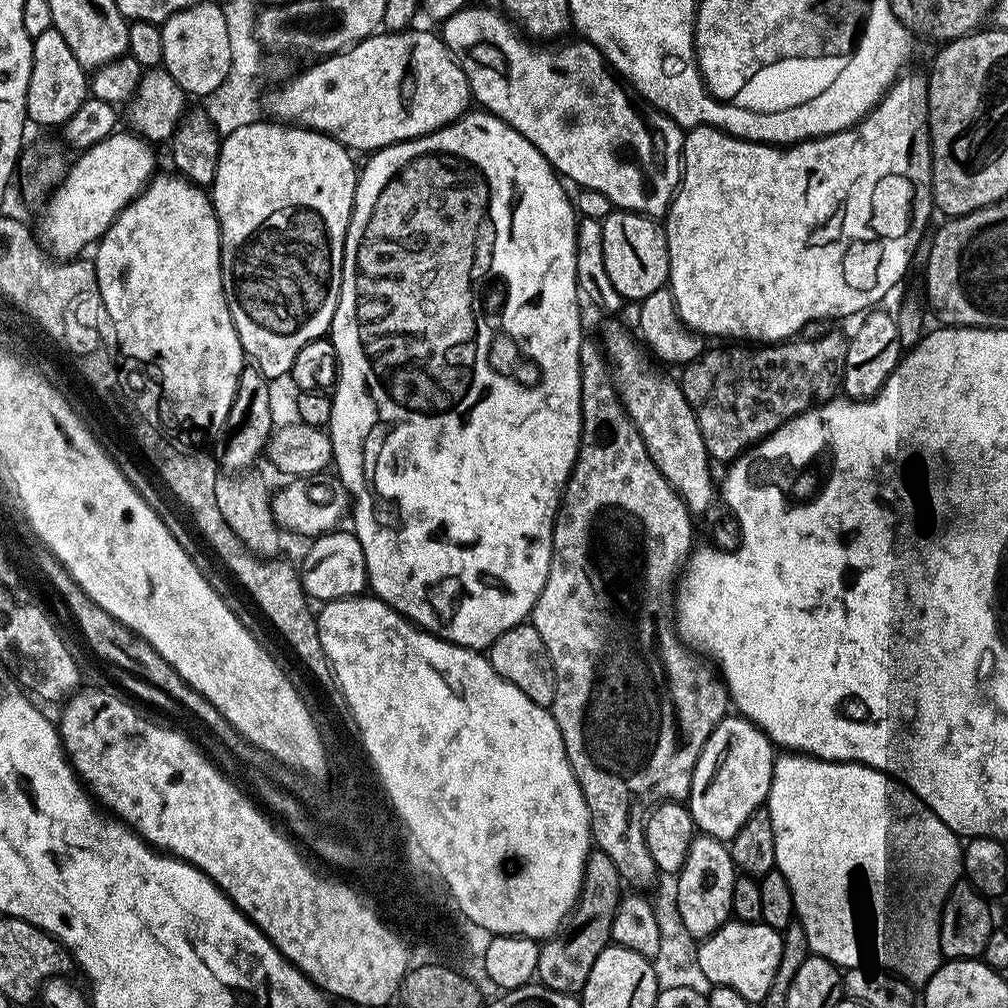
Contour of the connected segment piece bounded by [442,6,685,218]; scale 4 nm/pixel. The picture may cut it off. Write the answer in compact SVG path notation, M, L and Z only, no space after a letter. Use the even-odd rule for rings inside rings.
M466 6L461 12L456 12L450 19L443 21L442 39L449 52L458 61L461 70L466 74L468 86L471 95L474 97L481 109L497 116L499 120L504 120L522 138L530 141L539 152L548 160L548 163L556 169L557 173L565 181L573 180L576 186L580 188L589 188L598 190L610 198L610 202L617 209L624 209L627 212L643 213L646 216L660 218L668 211L668 206L672 202L672 197L676 195L676 190L680 182L680 173L682 171L682 153L684 151L685 133L674 121L668 117L665 112L652 107L646 100L641 100L631 87L626 86L625 81L610 67L608 60L601 54L593 44L579 42L580 44L568 44L565 48L560 48L557 52L535 52L529 41L523 35L516 36L517 29L499 11L491 12L488 8L472 8Z

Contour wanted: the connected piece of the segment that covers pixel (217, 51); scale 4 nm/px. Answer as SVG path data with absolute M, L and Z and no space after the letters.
M219 3L204 4L183 8L164 21L160 28L164 63L162 67L178 82L180 89L189 97L205 98L212 91L222 87L230 70L229 35L226 21Z

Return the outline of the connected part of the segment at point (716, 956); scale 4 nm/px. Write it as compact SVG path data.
M733 919L722 925L712 936L703 937L696 949L696 963L712 986L721 984L738 990L749 1005L763 1005L770 986L774 986L774 974L778 974L778 962L782 958L783 935L763 922L748 924Z

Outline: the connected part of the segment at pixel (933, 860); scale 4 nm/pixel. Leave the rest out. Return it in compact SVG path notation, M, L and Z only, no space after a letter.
M780 754L775 757L772 766L772 785L768 791L768 799L766 807L770 814L770 822L774 826L774 854L776 855L775 871L782 873L786 878L786 882L790 886L790 894L794 898L794 906L796 911L794 913L795 919L802 926L802 930L806 930L806 938L808 939L809 949L815 955L826 958L830 963L835 964L841 970L861 967L865 962L869 965L886 968L896 973L897 976L904 977L909 984L913 986L923 986L927 984L930 977L933 976L942 963L940 954L940 914L944 907L944 903L948 900L948 895L952 893L952 887L958 883L962 876L962 840L955 832L949 830L946 822L942 822L942 818L938 818L938 814L934 814L921 802L908 787L900 783L898 780L893 780L891 776L887 776L885 772L874 770L865 764L853 764L851 762L841 762L839 760L818 760L815 756L805 756L803 754Z

